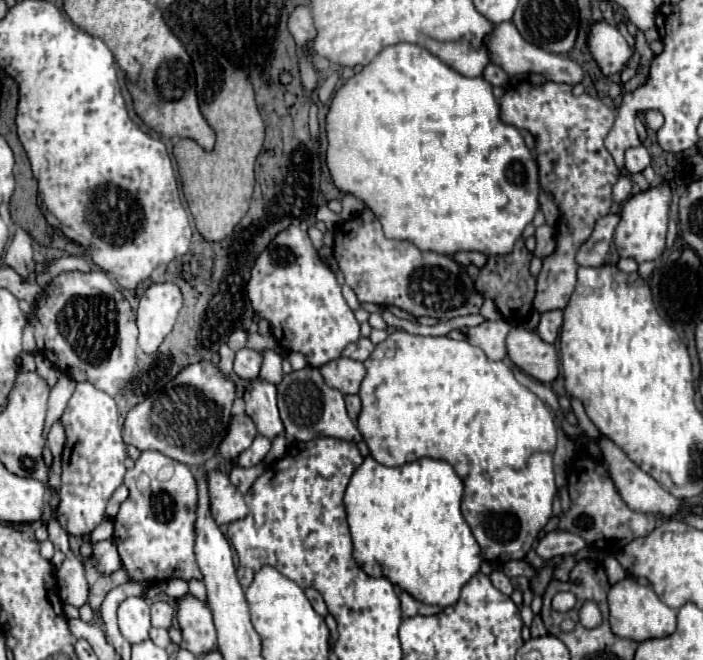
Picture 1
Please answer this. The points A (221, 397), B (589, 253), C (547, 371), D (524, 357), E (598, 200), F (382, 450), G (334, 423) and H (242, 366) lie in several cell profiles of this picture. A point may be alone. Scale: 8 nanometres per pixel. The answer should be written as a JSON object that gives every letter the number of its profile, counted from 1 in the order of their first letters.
{"A":1,"B":2,"C":3,"D":3,"E":4,"F":5,"G":6,"H":7}

